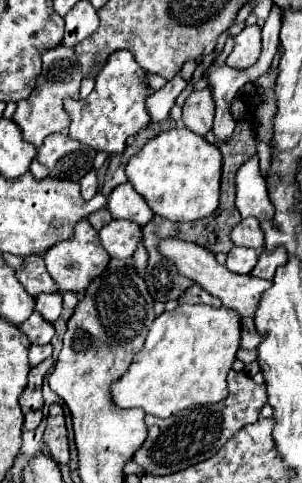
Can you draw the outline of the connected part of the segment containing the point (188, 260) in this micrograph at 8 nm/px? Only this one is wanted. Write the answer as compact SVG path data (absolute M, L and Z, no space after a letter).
M164 239L160 243L160 253L168 259L172 259L178 267L178 271L192 279L194 283L198 283L202 289L206 289L208 293L216 295L224 307L228 309L234 309L240 313L242 317L242 349L256 349L262 341L262 335L256 331L254 327L254 313L256 313L256 307L260 303L260 297L262 293L272 285L270 281L264 281L264 279L256 279L252 275L238 275L238 273L232 273L228 271L224 265L220 265L216 259L214 259L214 253L208 253L208 249L202 249L200 245L192 245L188 241L178 241L178 239Z

